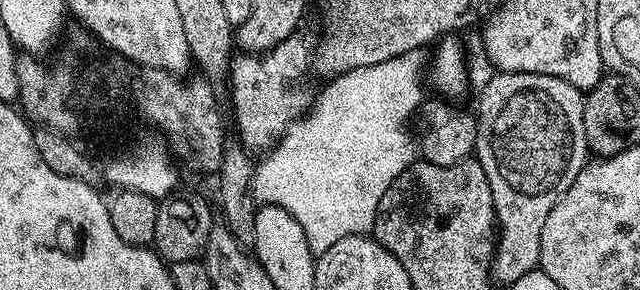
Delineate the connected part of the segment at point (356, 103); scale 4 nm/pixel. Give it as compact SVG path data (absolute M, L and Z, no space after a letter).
M421 49L408 51L399 57L391 57L391 61L383 61L379 65L367 65L363 69L351 69L342 75L332 76L326 82L329 84L322 89L321 95L319 91L319 96L313 106L309 108L309 113L301 116L296 123L291 124L281 142L262 158L266 158L262 163L256 164L253 173L254 200L267 207L287 209L287 213L291 213L291 217L295 217L295 221L299 221L299 225L303 225L303 233L307 233L307 245L315 257L327 253L327 249L331 249L331 245L335 245L335 241L343 241L343 237L369 235L377 220L377 210L379 201L383 201L383 193L387 193L387 189L391 189L395 177L399 177L415 162L415 135L414 132L413 135L409 132L409 118L412 115L414 118L418 114L423 103L423 98L421 99L421 70L424 67L426 70L427 67L427 55L425 54L426 52Z

